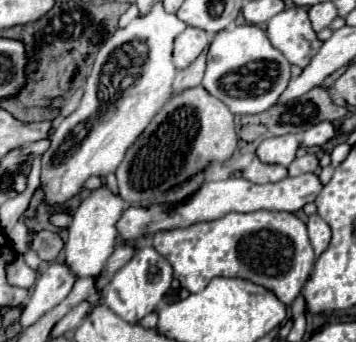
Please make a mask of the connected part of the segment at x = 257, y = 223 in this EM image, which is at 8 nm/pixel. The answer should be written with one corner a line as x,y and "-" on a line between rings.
227,213
215,221
157,231
151,245
173,265
173,277
189,293
201,293
215,277
241,277
271,289
285,305
301,293
315,263
305,223
291,213

